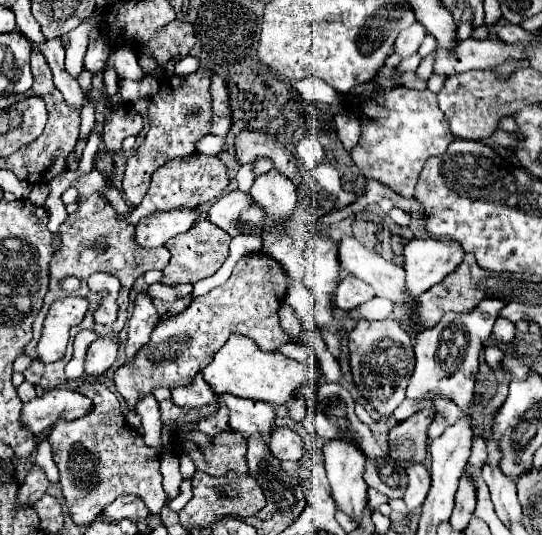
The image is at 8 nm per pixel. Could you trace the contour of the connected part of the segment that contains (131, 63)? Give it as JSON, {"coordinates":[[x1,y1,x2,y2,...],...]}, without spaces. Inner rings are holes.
{"coordinates":[[125,43,121,49,113,51,111,57,109,57,109,61,107,61,107,67,115,67,117,69,117,75,121,79,141,81,145,77,143,69,139,67,137,51,135,51,135,45,133,43]]}

